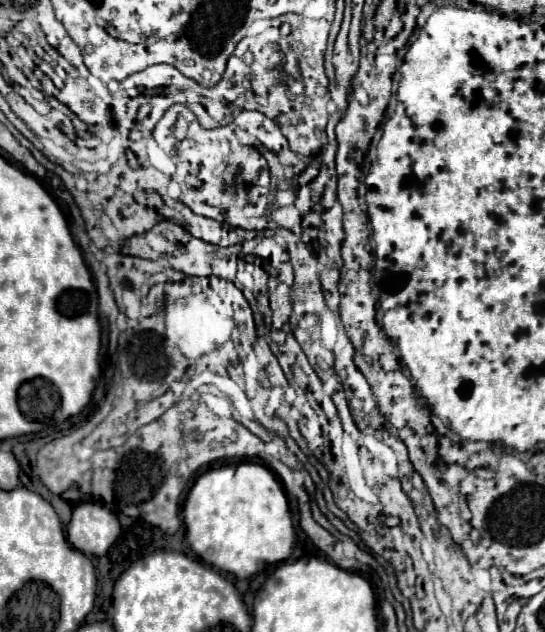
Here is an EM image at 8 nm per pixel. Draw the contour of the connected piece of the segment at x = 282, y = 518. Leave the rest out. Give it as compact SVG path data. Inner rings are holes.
M258 463L208 469L198 477L184 503L186 537L192 551L208 565L246 579L264 565L286 561L294 547L288 499L274 473Z

